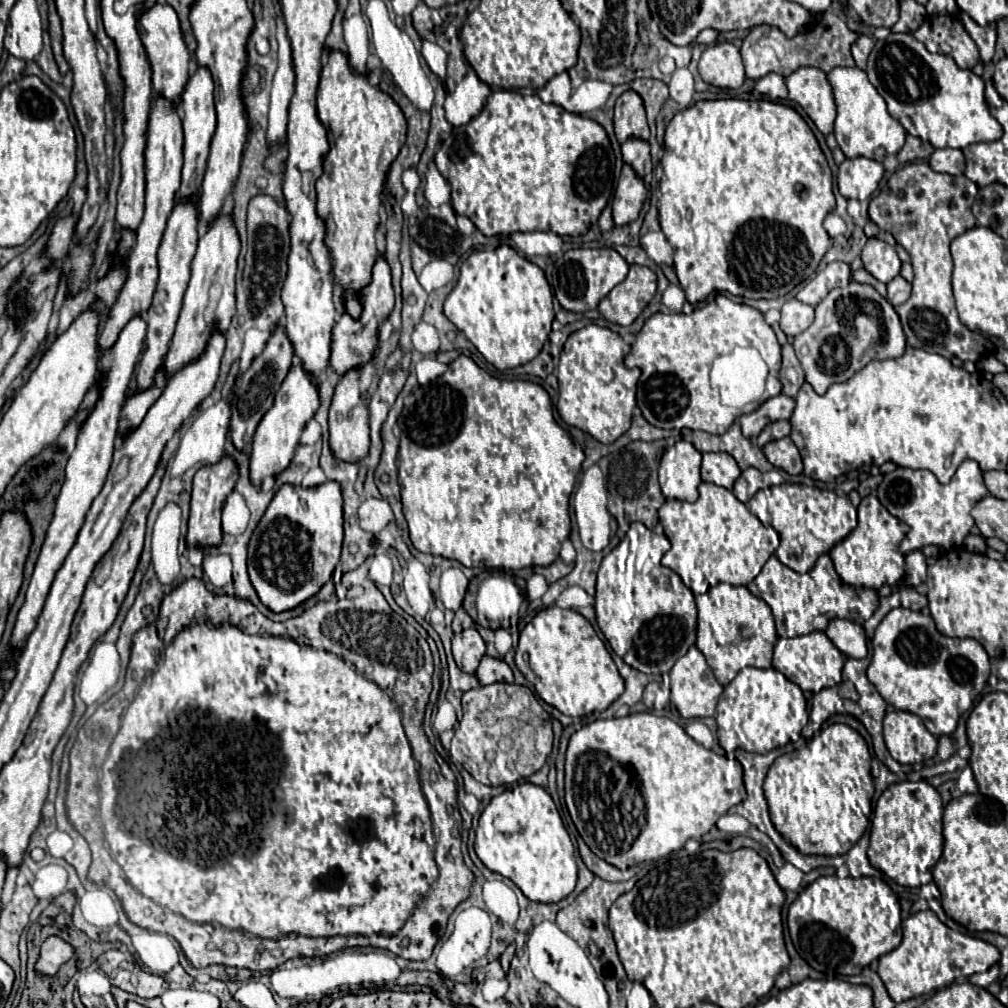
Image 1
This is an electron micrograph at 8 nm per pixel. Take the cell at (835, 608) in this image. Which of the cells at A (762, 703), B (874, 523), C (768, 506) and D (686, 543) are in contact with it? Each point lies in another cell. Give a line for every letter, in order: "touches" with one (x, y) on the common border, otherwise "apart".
A: apart
B: touches (843, 580)
C: touches (795, 570)
D: touches (760, 569)

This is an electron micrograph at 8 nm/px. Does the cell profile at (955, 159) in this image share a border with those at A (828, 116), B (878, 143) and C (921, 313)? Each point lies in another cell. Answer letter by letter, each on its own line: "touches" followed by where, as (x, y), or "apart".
A: apart
B: apart
C: touches (941, 172)

